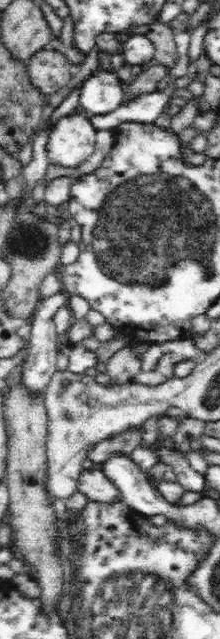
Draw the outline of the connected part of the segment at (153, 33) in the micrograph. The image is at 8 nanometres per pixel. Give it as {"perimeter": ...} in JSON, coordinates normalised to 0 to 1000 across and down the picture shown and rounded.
{"perimeter":[[[686,34],[682,38],[623,41],[605,49],[573,49],[559,52],[523,53],[532,63],[559,67],[586,56],[641,53],[668,56],[686,66],[695,66],[705,83],[695,89],[695,99],[750,100],[773,108],[795,102],[805,95],[805,70],[786,63],[786,45],[755,36]]]}

